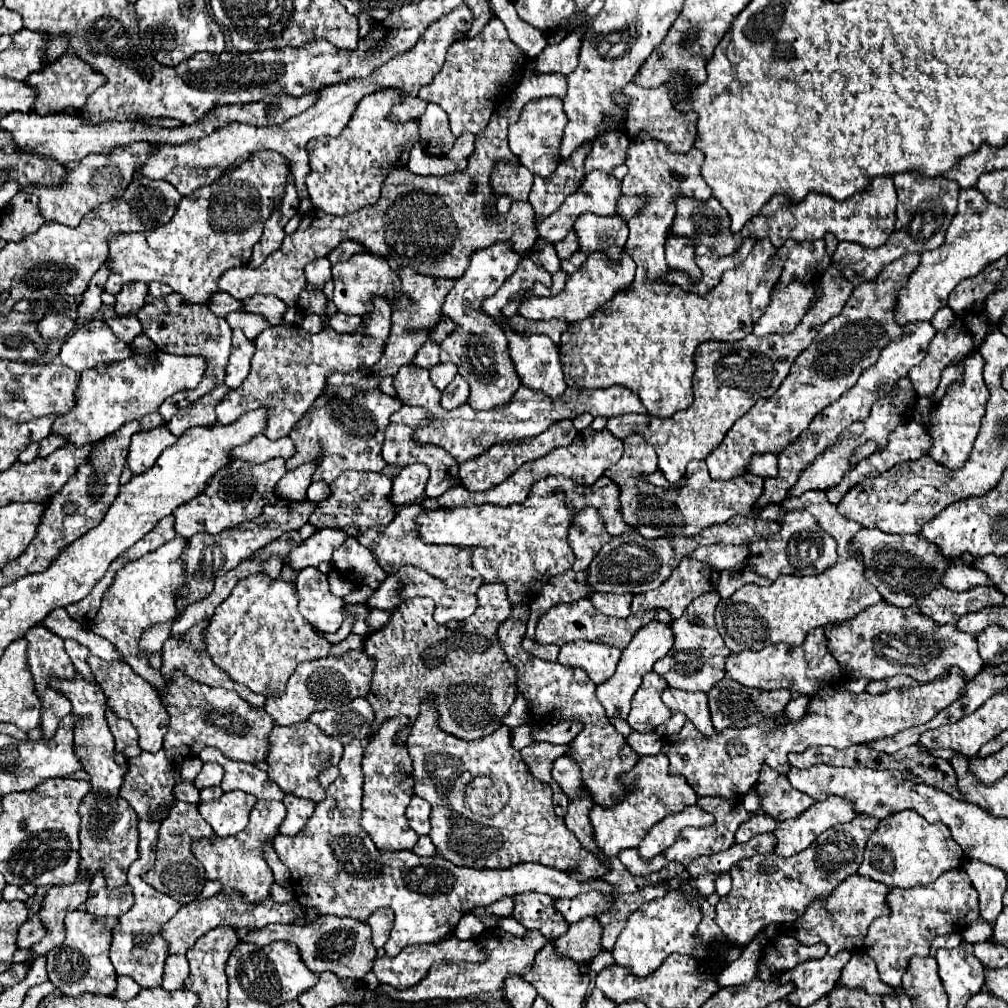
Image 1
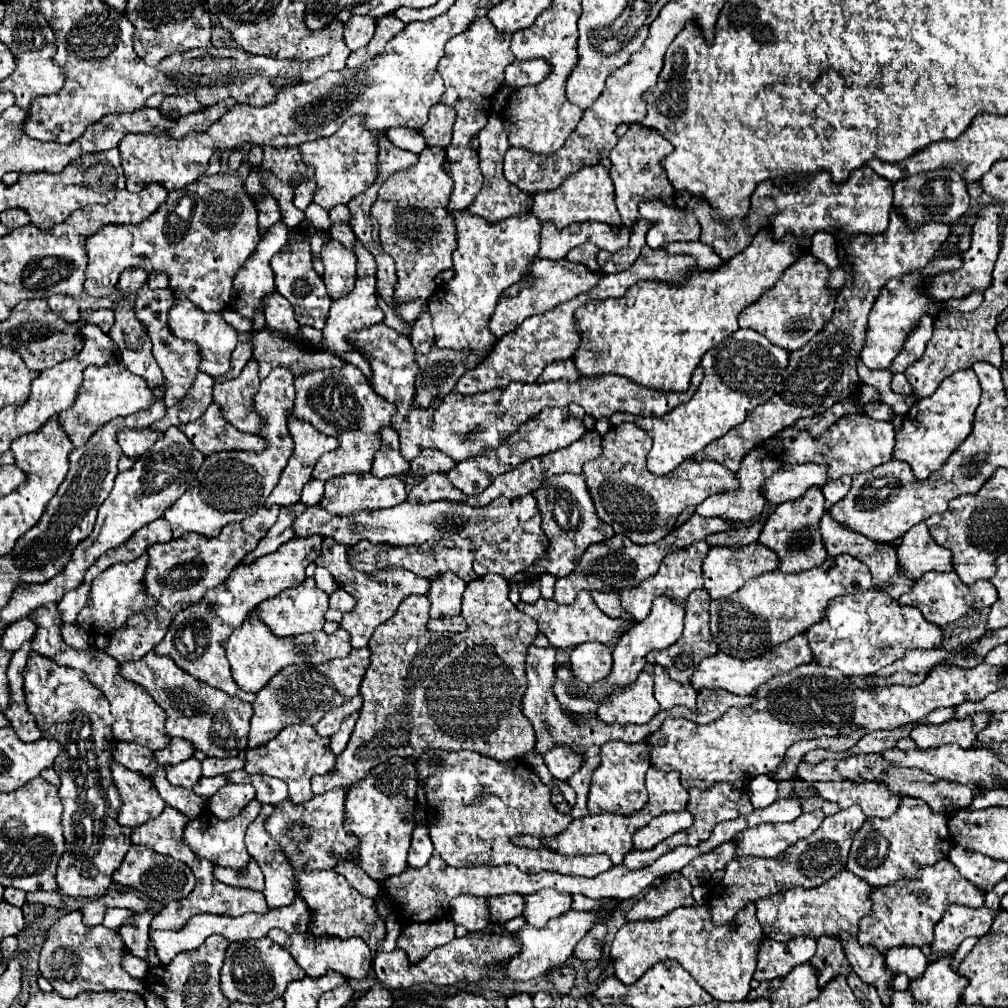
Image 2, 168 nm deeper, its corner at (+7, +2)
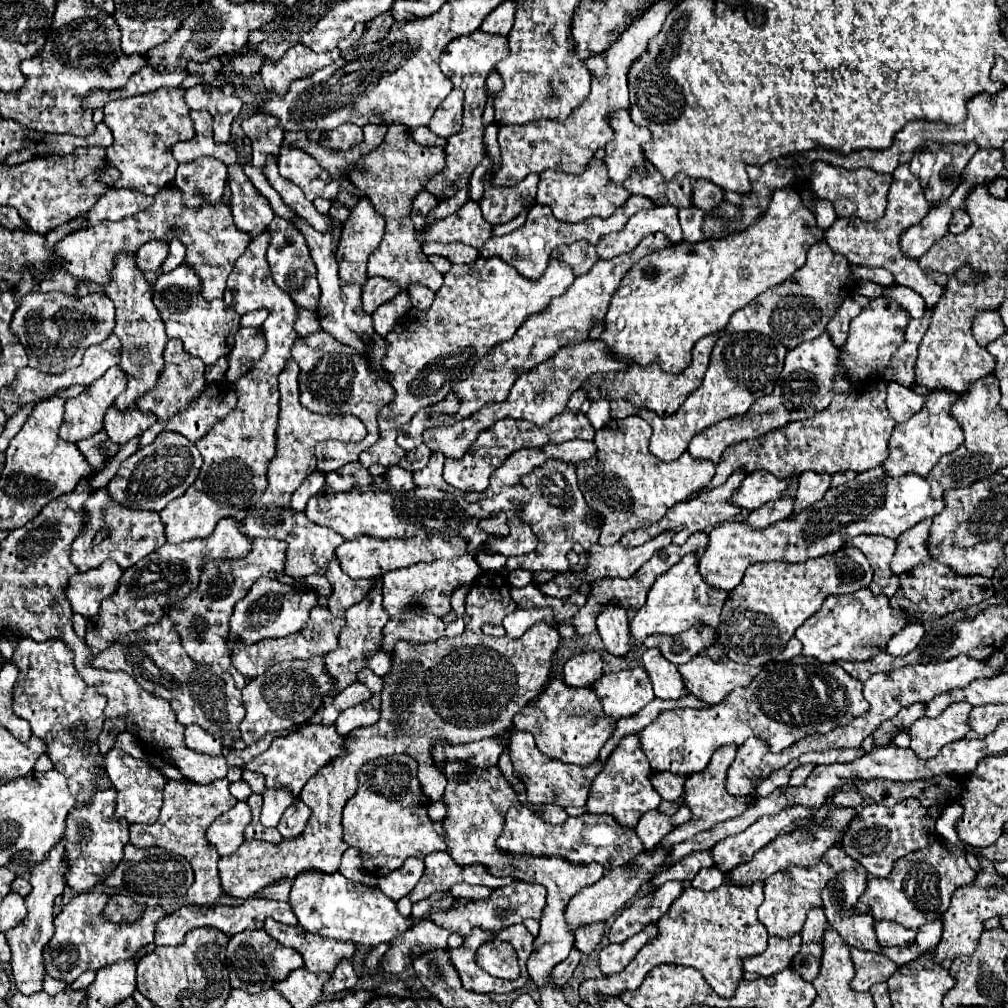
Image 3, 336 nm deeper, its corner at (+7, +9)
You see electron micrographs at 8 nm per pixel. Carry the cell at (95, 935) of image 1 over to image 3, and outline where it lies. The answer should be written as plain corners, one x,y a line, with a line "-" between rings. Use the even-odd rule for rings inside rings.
90,890
74,896
62,912
54,918
54,936
44,946
44,966
46,972
56,980
76,980
86,970
100,970
102,966
134,954
154,940
154,926
158,918
168,916
164,908
146,908
144,914
132,924
114,924
104,918
104,906
108,904
108,894
102,890

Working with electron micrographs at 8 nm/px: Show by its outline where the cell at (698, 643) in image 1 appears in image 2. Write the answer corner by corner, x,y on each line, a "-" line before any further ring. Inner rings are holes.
700,589
696,593
692,593
688,597
688,601
684,603
684,633
682,637
668,649
664,651
656,651
656,653
650,653
646,659
650,665
660,665
664,667
664,671
674,679
674,681
680,681
680,683
690,683
692,679
692,673
696,673
696,665
700,665
700,661
704,657
710,657
718,651
716,643
712,641
712,635
710,635
710,627
708,627
708,605
710,605
710,597
708,597
708,591
706,589

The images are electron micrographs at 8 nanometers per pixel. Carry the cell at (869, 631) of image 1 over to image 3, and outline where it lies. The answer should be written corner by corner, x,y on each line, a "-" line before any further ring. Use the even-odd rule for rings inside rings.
862,588
844,596
828,596
820,610
808,618
798,630
796,638
802,642
802,654
818,658
820,662
838,660
870,660
878,652
886,650
888,640
908,624
906,614
894,610
888,598
874,596
870,588

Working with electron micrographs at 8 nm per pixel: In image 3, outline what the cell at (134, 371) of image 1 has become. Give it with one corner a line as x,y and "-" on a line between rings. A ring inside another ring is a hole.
118,366
106,370
106,374
92,382
84,394
66,400
64,422
58,436
66,442
80,442
100,432
106,410
114,404
116,396
124,388
126,374

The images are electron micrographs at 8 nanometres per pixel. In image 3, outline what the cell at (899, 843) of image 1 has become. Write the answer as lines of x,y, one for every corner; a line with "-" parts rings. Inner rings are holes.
908,798
892,808
880,804
866,804
850,822
850,828
842,838
842,848
872,876
888,876
898,858
906,856
908,852
922,850
938,838
934,824
936,822
926,814
926,808
920,806
916,798

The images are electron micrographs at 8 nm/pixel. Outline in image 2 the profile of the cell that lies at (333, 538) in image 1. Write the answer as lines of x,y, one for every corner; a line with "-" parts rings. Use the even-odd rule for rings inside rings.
310,535
304,539
292,539
286,541
284,545
280,545
280,549
276,549
276,553
258,557
252,565
248,567
236,567
230,573
230,579
224,587
216,587
210,589
202,601
198,601
196,605
192,605
190,609
178,613
166,633
166,637
154,647
154,653
160,655
168,655
180,669
184,669
186,673
190,673
194,679
204,681
206,685
212,685
216,689
222,689
228,695
236,695
238,691
238,699
242,701
252,701
256,699
256,695
242,691
232,675
230,675
230,665
226,659
226,653
222,649
222,641
226,641
232,631
236,627
242,625
244,617
248,617
248,613
252,613
262,601
276,597
280,591
288,589
288,587
296,587
304,581
306,577
306,567
316,561
316,557
320,555
320,545
322,545
324,537
322,535

